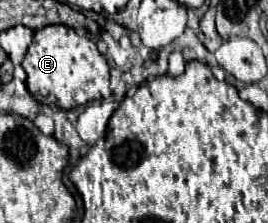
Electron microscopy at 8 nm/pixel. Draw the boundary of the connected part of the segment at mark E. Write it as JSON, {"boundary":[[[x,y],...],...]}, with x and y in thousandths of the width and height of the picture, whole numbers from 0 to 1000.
{"boundary":[[[190,108],[138,135],[78,296],[101,323],[101,404],[138,457],[272,493],[340,448],[414,439],[407,296],[362,224],[354,179],[325,152],[302,161],[235,108]]]}

